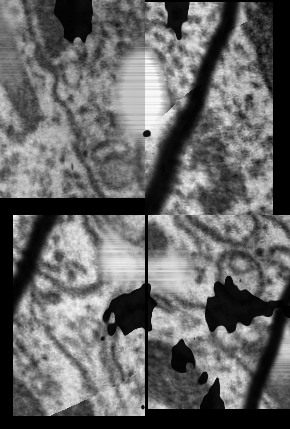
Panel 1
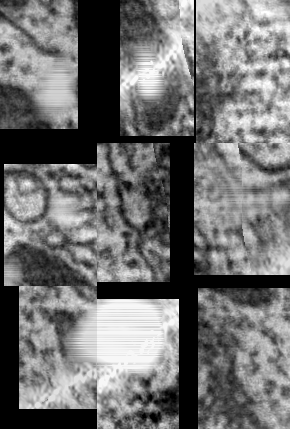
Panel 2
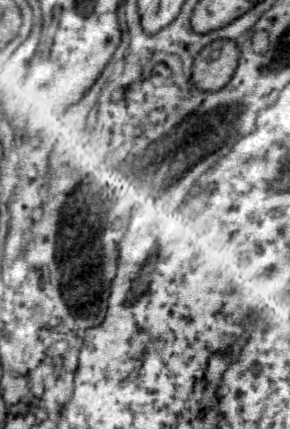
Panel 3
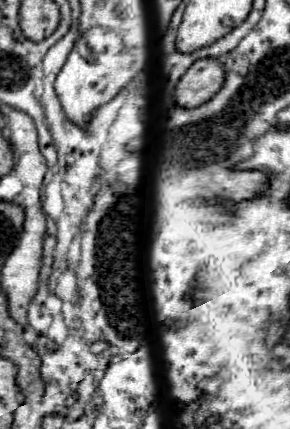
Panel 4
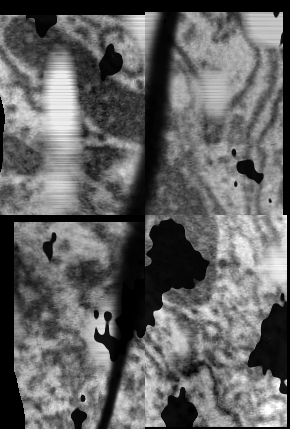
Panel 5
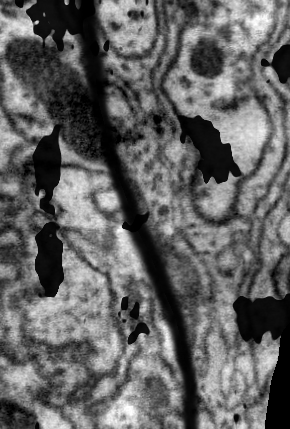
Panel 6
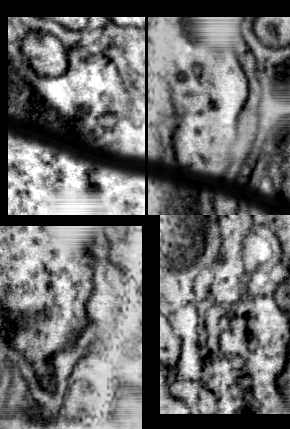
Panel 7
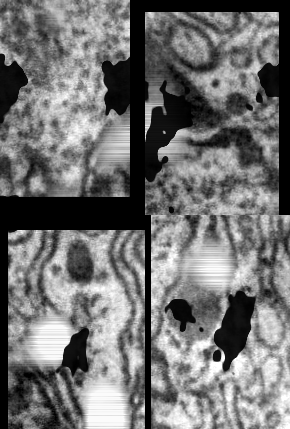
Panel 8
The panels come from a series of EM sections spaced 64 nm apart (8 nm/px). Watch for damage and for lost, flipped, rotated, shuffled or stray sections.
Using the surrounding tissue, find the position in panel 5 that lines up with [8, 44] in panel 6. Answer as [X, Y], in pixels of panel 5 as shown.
[7, 28]

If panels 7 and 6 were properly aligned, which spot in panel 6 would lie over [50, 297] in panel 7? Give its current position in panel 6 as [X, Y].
[89, 358]

